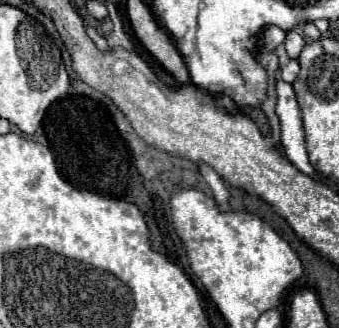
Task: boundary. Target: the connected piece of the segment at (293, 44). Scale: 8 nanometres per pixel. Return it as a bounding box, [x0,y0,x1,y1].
[285,31,305,59]

